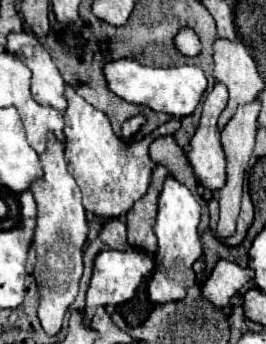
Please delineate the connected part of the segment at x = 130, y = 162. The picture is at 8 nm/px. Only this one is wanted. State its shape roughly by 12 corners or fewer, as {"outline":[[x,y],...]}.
{"outline":[[66,84],[66,162],[86,212],[118,218],[148,190],[150,142],[114,134]]}

